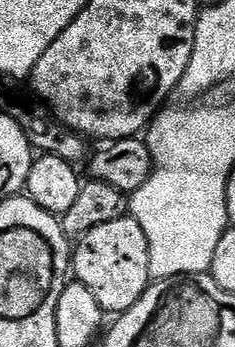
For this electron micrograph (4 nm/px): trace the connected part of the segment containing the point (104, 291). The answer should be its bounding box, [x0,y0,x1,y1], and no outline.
[70,214,153,314]

